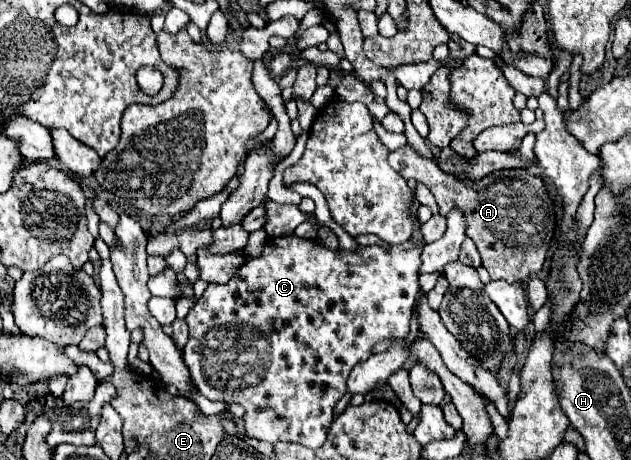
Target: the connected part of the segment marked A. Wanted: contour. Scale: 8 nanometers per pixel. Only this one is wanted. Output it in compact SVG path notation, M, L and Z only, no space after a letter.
M402 146L394 152L390 152L388 156L388 162L390 166L400 172L406 180L408 178L414 178L422 184L426 184L430 188L430 192L434 194L436 198L436 204L440 206L440 214L448 214L450 210L458 208L464 216L466 216L466 234L474 240L480 256L482 256L482 266L490 272L490 278L492 280L506 280L510 284L514 282L524 282L528 280L532 274L540 272L542 270L542 264L546 260L546 254L548 254L548 248L550 248L550 240L554 236L554 226L556 226L556 220L554 220L554 210L552 210L552 200L542 184L542 180L534 174L530 174L528 170L520 170L520 168L506 168L506 170L498 170L498 172L492 172L490 176L484 176L482 180L468 180L468 182L462 182L454 176L448 176L444 174L436 162L432 160L424 160L420 158L412 146Z

